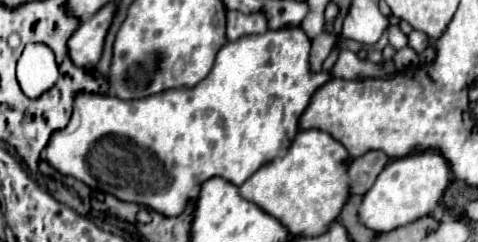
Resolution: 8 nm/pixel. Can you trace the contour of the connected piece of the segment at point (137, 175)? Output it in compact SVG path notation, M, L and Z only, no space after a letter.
M280 28L280 30L266 30L264 34L242 36L242 38L234 40L234 42L224 44L218 50L216 62L214 62L214 68L210 70L210 74L200 84L196 84L192 88L172 88L172 90L164 90L160 94L152 94L152 96L146 96L146 98L140 98L140 100L116 100L116 96L110 96L110 94L78 92L74 96L74 126L70 126L70 128L66 126L66 128L56 130L52 134L52 138L50 138L50 142L48 142L46 150L44 150L44 158L60 174L74 176L76 180L84 182L92 190L112 194L112 196L116 196L116 198L120 198L124 202L134 202L134 204L154 208L156 212L160 212L164 216L180 216L180 212L184 212L188 202L196 200L196 196L200 194L200 184L204 180L220 176L220 178L240 186L240 184L244 184L244 180L248 180L248 176L252 176L252 172L260 170L264 164L272 162L276 156L284 156L284 152L288 152L294 136L298 134L300 116L308 108L310 98L330 78L332 76L328 72L314 72L310 68L310 38L304 34L302 28Z

